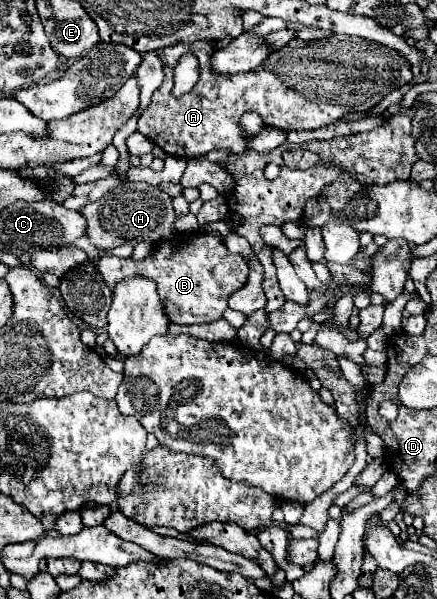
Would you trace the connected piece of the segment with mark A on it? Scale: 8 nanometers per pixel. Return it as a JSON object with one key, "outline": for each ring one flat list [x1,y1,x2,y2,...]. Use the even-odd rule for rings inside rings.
{"outline":[[331,35,317,41,291,39,253,71,231,77,211,75,211,53,213,47,209,41,177,43,159,51,165,63,165,79,153,93,137,129,167,155,195,159,213,149,241,153,247,145,247,135,239,129,239,117,247,111,257,111,267,125,285,131,315,129,349,113,363,113,375,107,387,93,413,81,411,65,395,49,351,35],[187,53,199,59,199,81,189,93,175,97,171,93,173,69]]}

